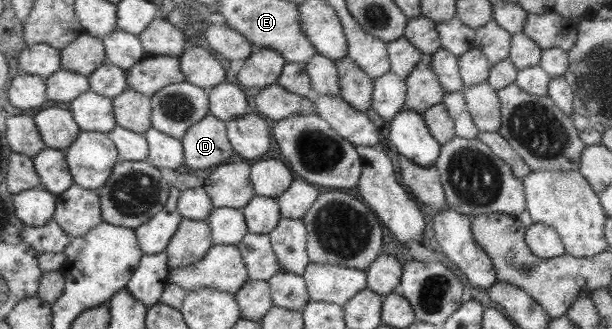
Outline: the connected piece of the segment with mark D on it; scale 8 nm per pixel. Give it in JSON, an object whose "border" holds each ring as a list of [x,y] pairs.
{"border":[[[211,113],[194,124],[180,140],[185,146],[185,164],[194,170],[216,168],[234,155],[227,121]]]}

